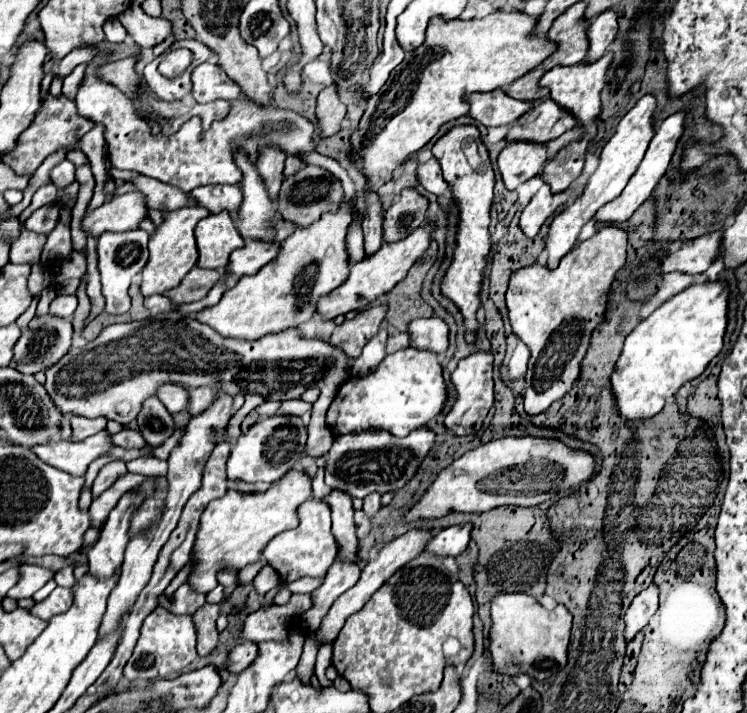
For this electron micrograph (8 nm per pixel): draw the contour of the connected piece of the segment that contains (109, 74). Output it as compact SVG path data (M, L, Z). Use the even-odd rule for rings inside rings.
M124 58L124 60L112 62L112 64L100 66L100 70L96 74L98 74L100 80L120 88L124 94L134 96L136 86L140 84L140 78L134 72L134 64L136 64L134 58Z

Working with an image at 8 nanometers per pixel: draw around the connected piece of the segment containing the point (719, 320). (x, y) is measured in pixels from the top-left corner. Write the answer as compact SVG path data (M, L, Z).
M704 282L704 284L692 284L680 294L666 300L660 308L656 308L646 320L642 320L626 338L624 350L614 366L614 372L610 376L612 382L612 394L616 400L616 412L622 420L634 422L634 420L646 420L658 414L666 400L672 398L678 388L684 382L694 380L704 372L708 362L722 350L722 340L726 332L726 318L728 314L728 290L722 282Z

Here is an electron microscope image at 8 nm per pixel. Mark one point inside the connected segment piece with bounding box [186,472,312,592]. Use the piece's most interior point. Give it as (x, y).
(233, 530)

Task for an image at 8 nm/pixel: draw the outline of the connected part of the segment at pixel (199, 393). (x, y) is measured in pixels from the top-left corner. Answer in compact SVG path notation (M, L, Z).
M200 386L200 388L194 388L188 392L188 406L186 410L190 414L196 414L196 412L202 412L210 402L212 402L212 388L210 386Z

